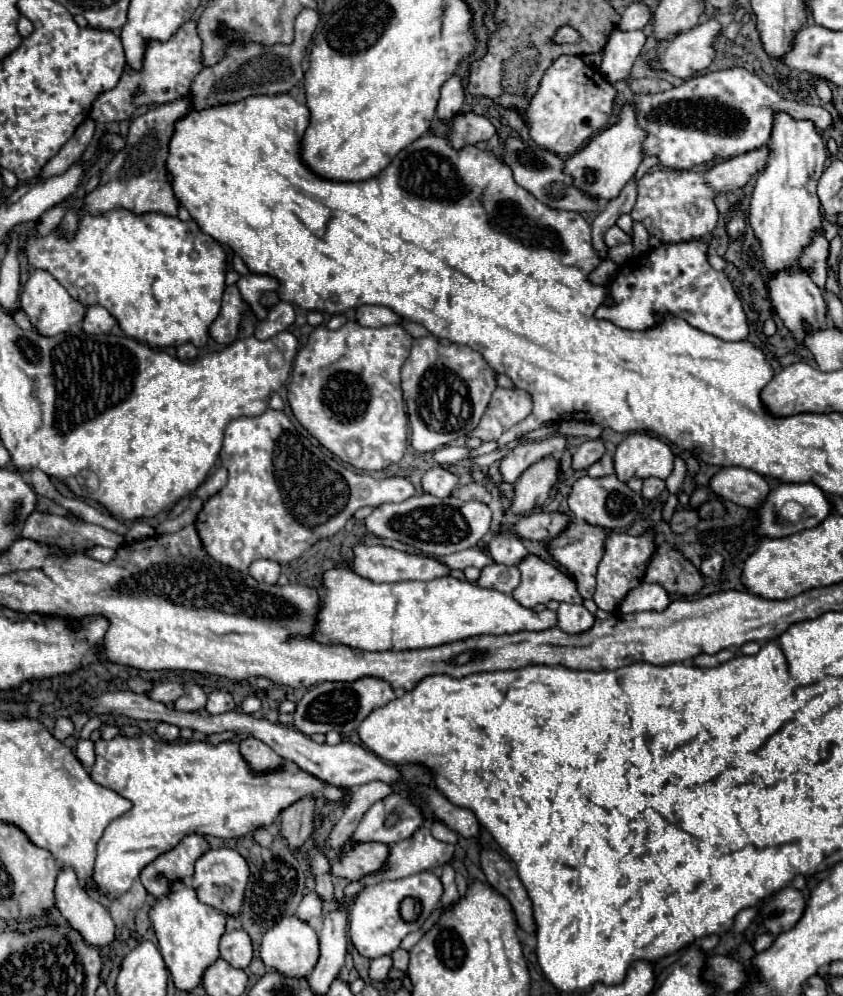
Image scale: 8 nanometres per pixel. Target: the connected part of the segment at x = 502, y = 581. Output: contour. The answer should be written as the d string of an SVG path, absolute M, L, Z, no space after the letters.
M497 563L487 565L481 571L479 585L511 595L519 587L519 569L509 567L509 565L497 565Z

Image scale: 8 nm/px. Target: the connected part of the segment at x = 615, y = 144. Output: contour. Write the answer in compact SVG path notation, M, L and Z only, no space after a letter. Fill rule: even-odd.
M625 103L621 109L621 115L619 115L619 123L611 125L609 129L595 135L585 145L585 149L581 149L573 157L569 157L565 161L563 173L571 173L571 177L575 177L575 187L583 189L583 193L591 193L591 197L599 197L599 201L601 199L611 201L611 199L619 197L623 185L627 185L627 181L633 177L639 163L643 161L643 157L641 157L643 139L645 139L645 131L639 129L635 123L633 103Z

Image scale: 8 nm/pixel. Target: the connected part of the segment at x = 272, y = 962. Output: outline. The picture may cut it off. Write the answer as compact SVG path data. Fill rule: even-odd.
M295 915L285 917L283 921L279 921L273 929L269 929L265 933L263 943L261 943L261 959L267 967L267 971L275 969L275 973L283 973L283 977L305 979L313 971L313 967L317 965L317 959L319 959L317 933L313 931L313 927L309 927L309 923L303 923Z

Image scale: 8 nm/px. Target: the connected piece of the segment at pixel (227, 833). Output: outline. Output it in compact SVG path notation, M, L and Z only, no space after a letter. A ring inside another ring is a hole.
M141 735L135 739L115 737L111 741L99 739L95 743L95 765L91 769L91 779L103 787L109 787L129 799L133 803L131 811L117 817L105 829L99 845L97 845L97 861L93 879L99 887L99 895L117 899L121 893L129 891L131 883L145 865L149 865L155 857L165 851L171 851L183 837L191 833L213 835L221 839L239 839L259 827L269 827L277 815L291 805L291 801L299 801L299 797L307 797L307 793L315 793L315 797L325 797L331 803L341 803L347 795L345 789L335 789L335 785L323 785L323 781L315 781L311 773L303 773L303 769L273 769L269 773L257 775L243 755L239 753L239 743L225 741L219 745L207 745L201 741L189 743L167 743L155 741L149 735Z

